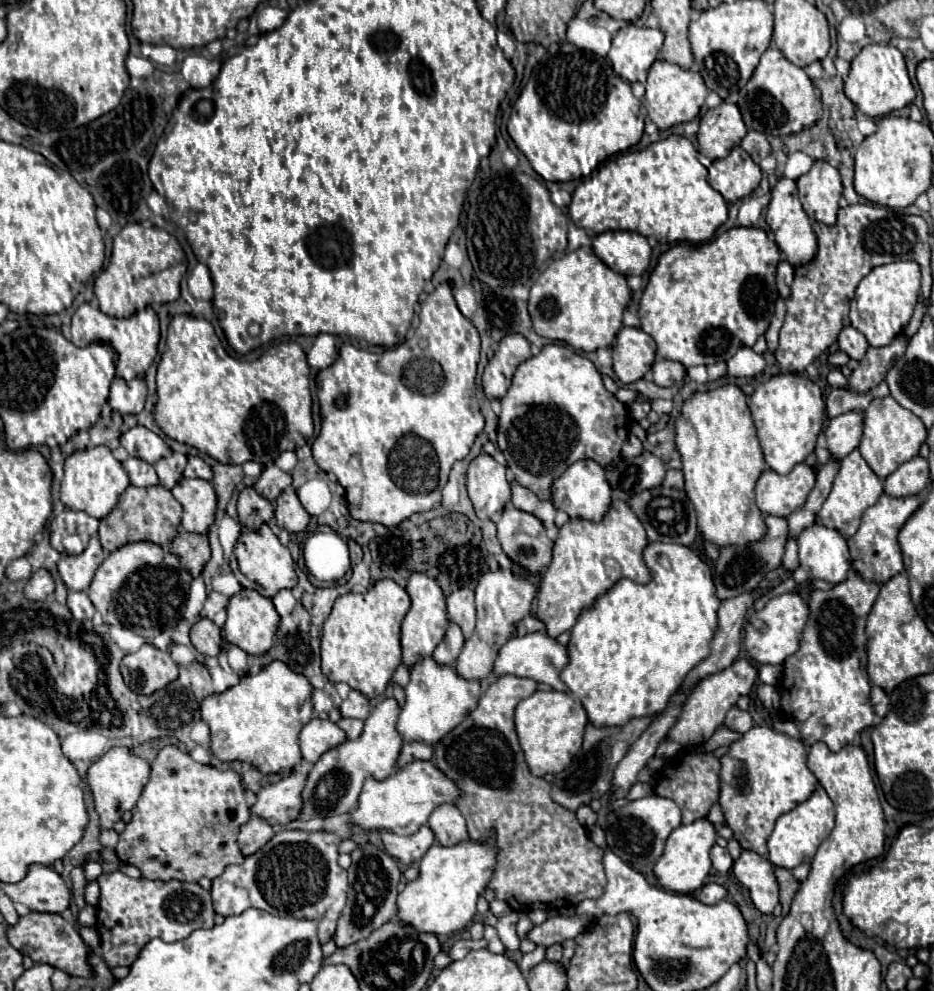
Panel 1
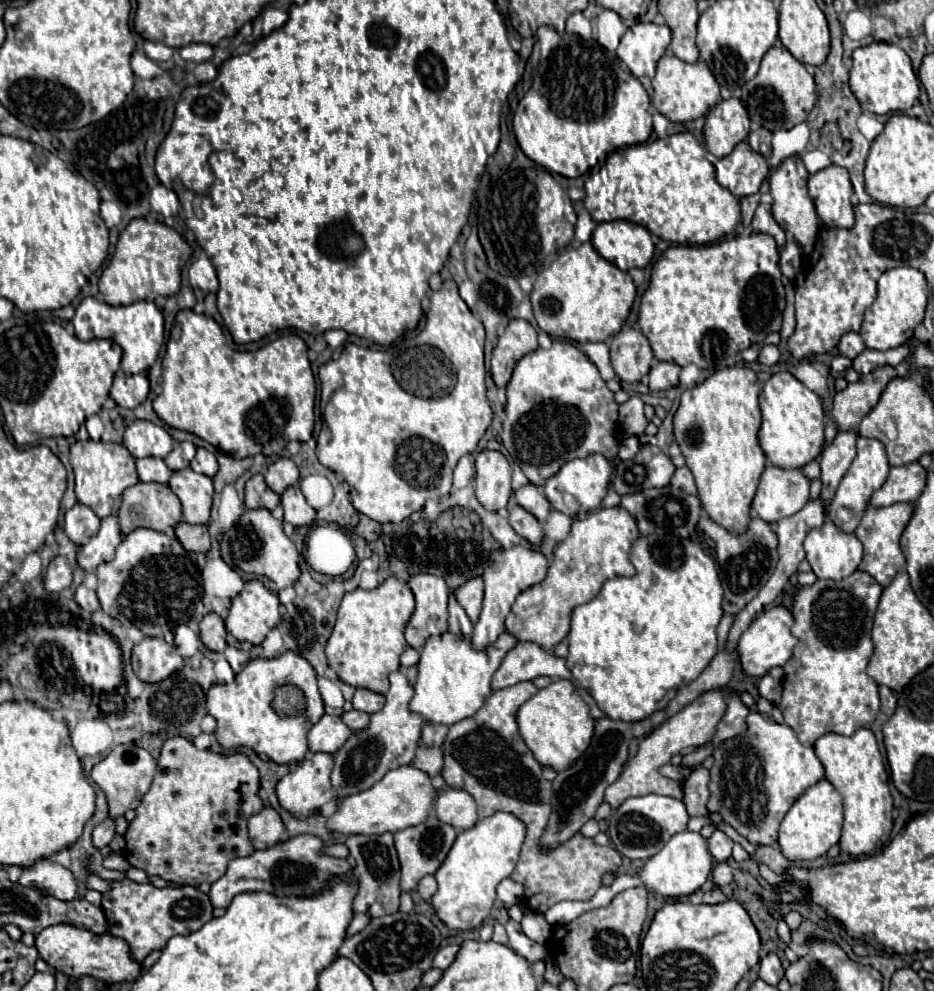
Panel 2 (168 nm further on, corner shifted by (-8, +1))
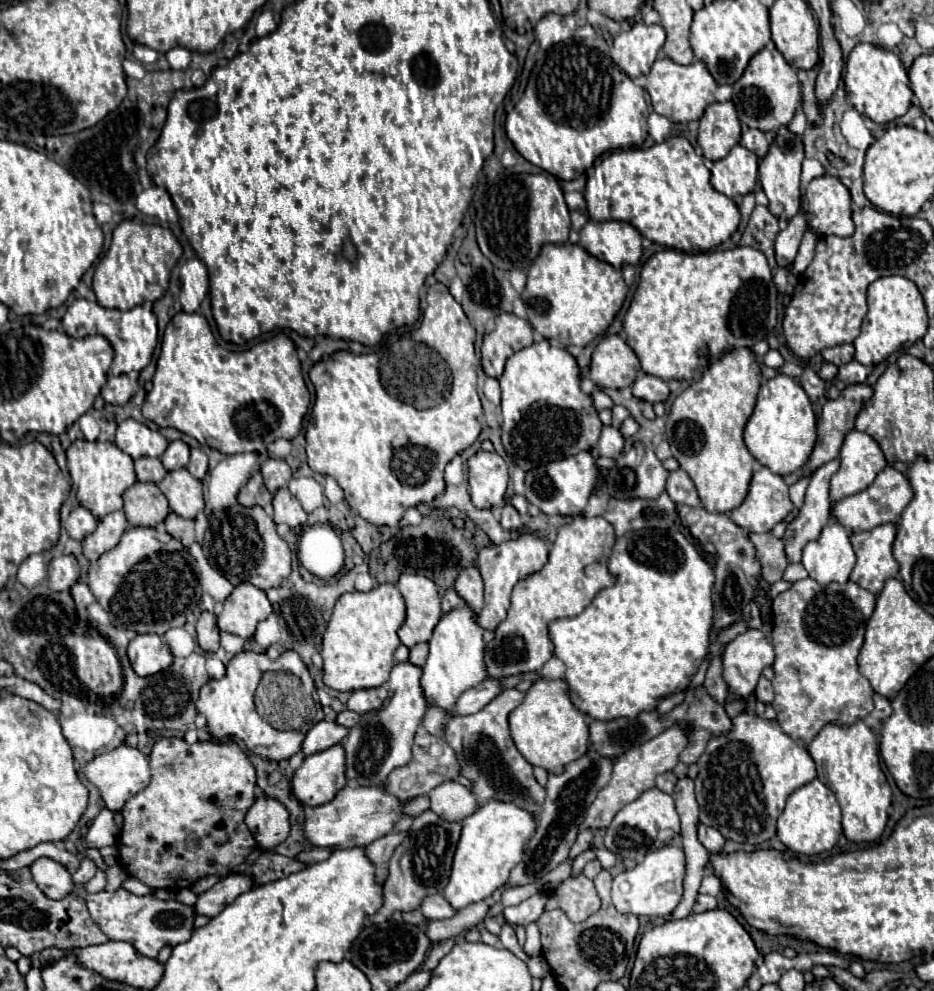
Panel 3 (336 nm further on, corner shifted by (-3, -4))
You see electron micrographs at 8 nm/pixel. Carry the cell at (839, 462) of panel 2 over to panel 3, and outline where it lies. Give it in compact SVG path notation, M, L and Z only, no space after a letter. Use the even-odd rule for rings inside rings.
M838 459L816 469L816 473L810 477L798 517L786 527L782 543L790 563L800 563L804 545L818 539L822 527L830 521L830 477L834 471L838 471Z

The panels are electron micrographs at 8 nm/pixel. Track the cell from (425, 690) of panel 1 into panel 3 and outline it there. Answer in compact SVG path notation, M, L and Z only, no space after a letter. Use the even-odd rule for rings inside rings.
M466 603L442 615L430 639L430 655L422 673L422 689L426 691L426 697L438 703L438 707L444 711L450 711L454 699L458 699L462 691L478 685L488 677L484 667L484 645L493 638L494 632L480 627L476 613Z

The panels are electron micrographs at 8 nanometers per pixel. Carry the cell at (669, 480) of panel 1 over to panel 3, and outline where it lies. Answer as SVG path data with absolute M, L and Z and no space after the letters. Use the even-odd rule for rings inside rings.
M676 469L670 473L666 481L666 493L670 495L670 499L674 499L676 505L690 505L690 507L700 505L696 487L684 469Z

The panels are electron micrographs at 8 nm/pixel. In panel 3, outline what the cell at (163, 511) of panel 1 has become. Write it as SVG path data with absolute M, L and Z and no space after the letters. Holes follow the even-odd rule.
M134 483L124 491L124 513L134 527L154 527L170 513L166 497L156 483Z

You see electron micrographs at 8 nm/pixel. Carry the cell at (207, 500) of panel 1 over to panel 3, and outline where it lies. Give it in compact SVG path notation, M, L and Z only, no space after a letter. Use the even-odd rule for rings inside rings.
M188 469L168 471L166 477L158 483L160 491L166 495L170 509L176 515L194 519L196 513L204 507L202 483L188 473Z

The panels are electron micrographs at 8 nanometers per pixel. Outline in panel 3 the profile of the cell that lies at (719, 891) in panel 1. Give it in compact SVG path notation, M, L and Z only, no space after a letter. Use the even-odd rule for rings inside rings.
M698 895L692 911L694 913L704 913L704 911L710 911L710 909L716 909L716 897L712 897L712 895Z

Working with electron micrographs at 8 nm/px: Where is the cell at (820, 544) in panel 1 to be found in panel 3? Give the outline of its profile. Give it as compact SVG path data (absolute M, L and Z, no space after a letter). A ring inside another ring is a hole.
M830 523L822 529L816 541L810 541L804 547L802 565L808 575L818 583L846 583L856 563L854 549L850 545L850 533L838 525Z

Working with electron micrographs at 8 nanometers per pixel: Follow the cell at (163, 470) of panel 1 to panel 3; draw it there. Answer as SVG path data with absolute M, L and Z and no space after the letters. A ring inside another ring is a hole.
M172 441L168 449L160 455L160 461L168 471L186 467L188 459L190 459L190 447L184 441Z

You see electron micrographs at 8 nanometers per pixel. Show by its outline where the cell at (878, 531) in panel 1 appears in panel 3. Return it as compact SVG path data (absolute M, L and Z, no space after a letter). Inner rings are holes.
M886 523L870 531L850 535L850 543L856 553L856 567L850 573L850 581L874 595L882 591L886 579L898 577L898 563L892 557L894 531L896 527Z

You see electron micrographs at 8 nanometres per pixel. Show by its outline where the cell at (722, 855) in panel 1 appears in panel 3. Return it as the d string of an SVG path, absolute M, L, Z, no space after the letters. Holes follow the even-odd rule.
M698 823L698 839L700 839L700 843L702 843L710 853L722 851L724 837L722 837L714 827L708 827L708 825Z

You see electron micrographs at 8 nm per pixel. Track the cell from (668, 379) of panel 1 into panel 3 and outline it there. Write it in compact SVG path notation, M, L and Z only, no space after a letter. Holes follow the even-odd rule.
M640 373L632 385L632 395L642 401L648 401L648 403L658 403L658 401L668 399L670 389L668 389L666 381L658 379L654 375L648 375L648 373Z

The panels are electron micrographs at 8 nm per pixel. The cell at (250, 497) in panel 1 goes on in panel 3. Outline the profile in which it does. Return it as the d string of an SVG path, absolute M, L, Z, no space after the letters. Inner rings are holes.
M254 473L238 493L238 503L244 507L254 507L254 505L264 507L270 501L272 501L272 493L266 489L260 473Z

